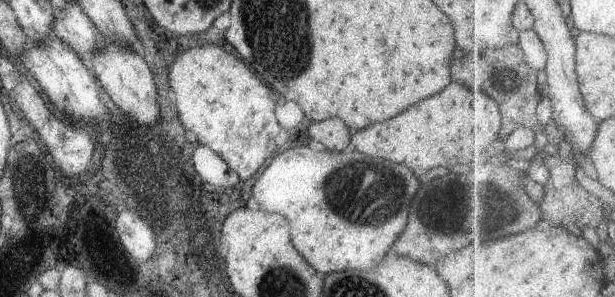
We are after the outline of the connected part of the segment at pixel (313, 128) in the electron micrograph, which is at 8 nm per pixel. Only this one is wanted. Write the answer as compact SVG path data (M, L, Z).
M329 118L320 122L308 122L311 139L325 145L329 151L343 151L351 143L352 130L343 121Z

